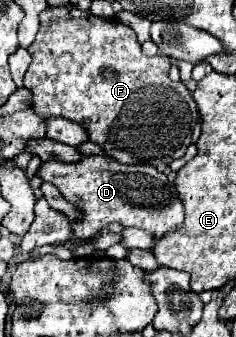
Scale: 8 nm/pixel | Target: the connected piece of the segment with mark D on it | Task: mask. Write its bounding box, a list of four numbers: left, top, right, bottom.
[36,156,184,238]

